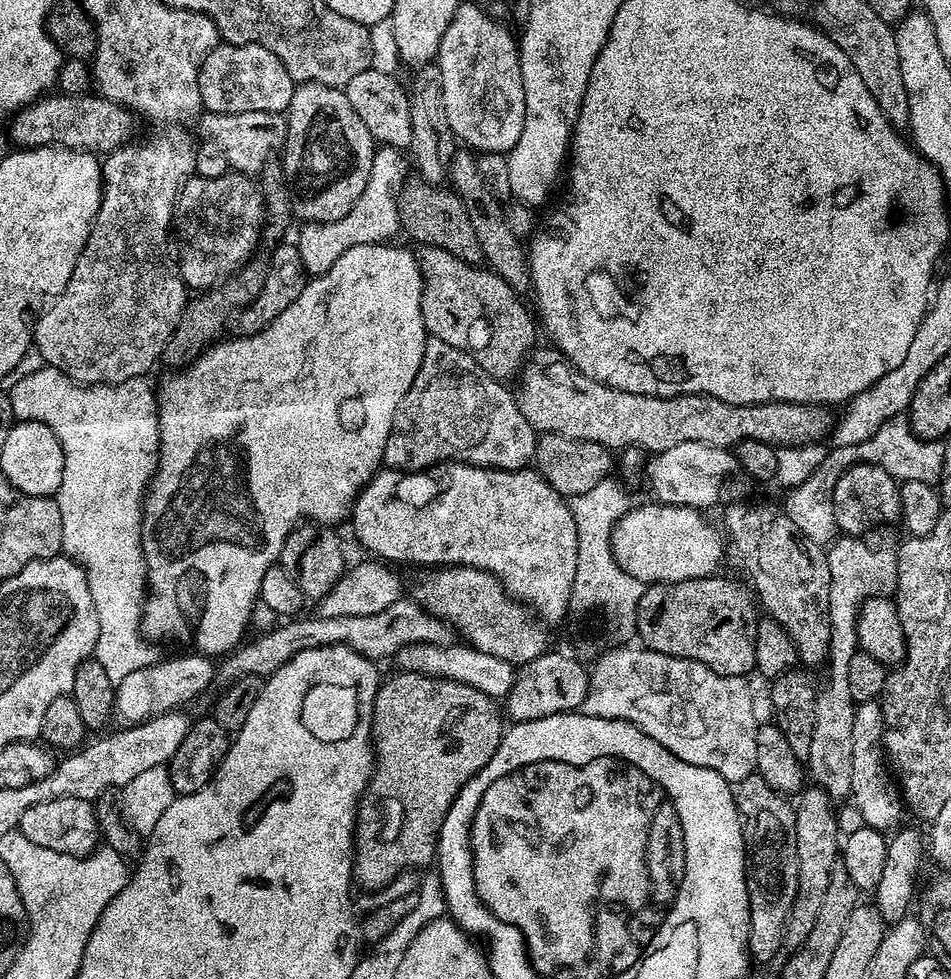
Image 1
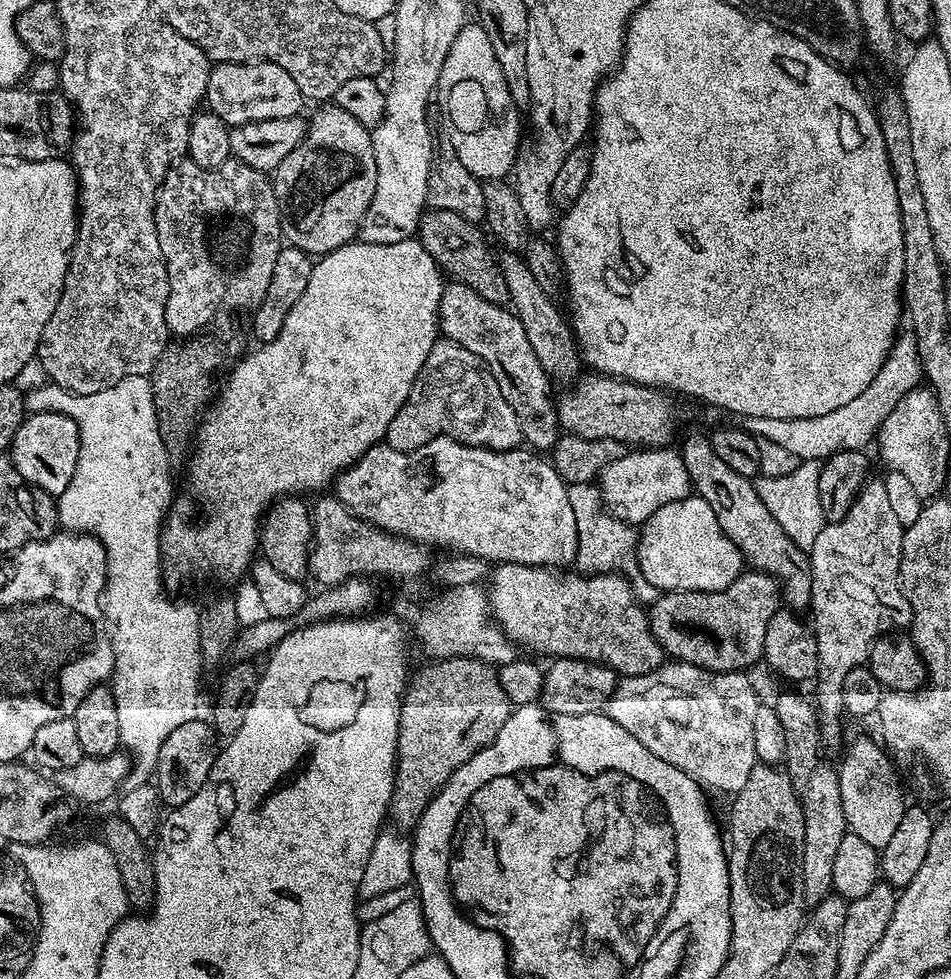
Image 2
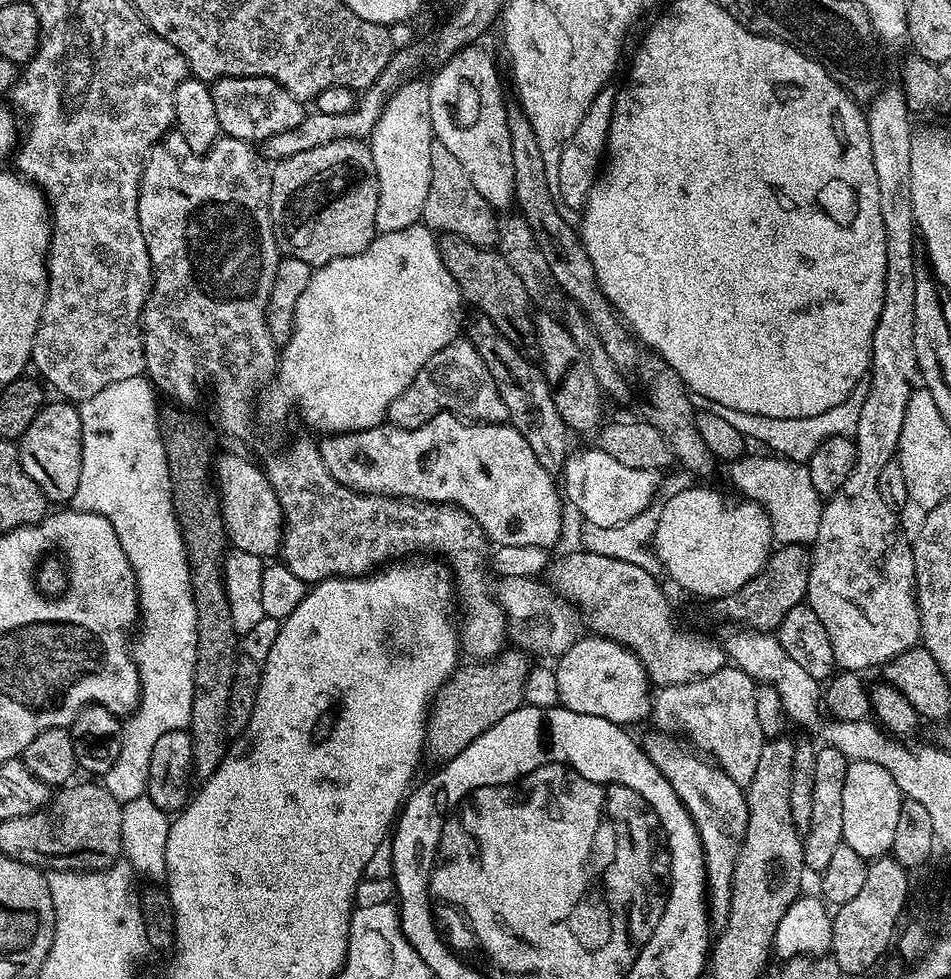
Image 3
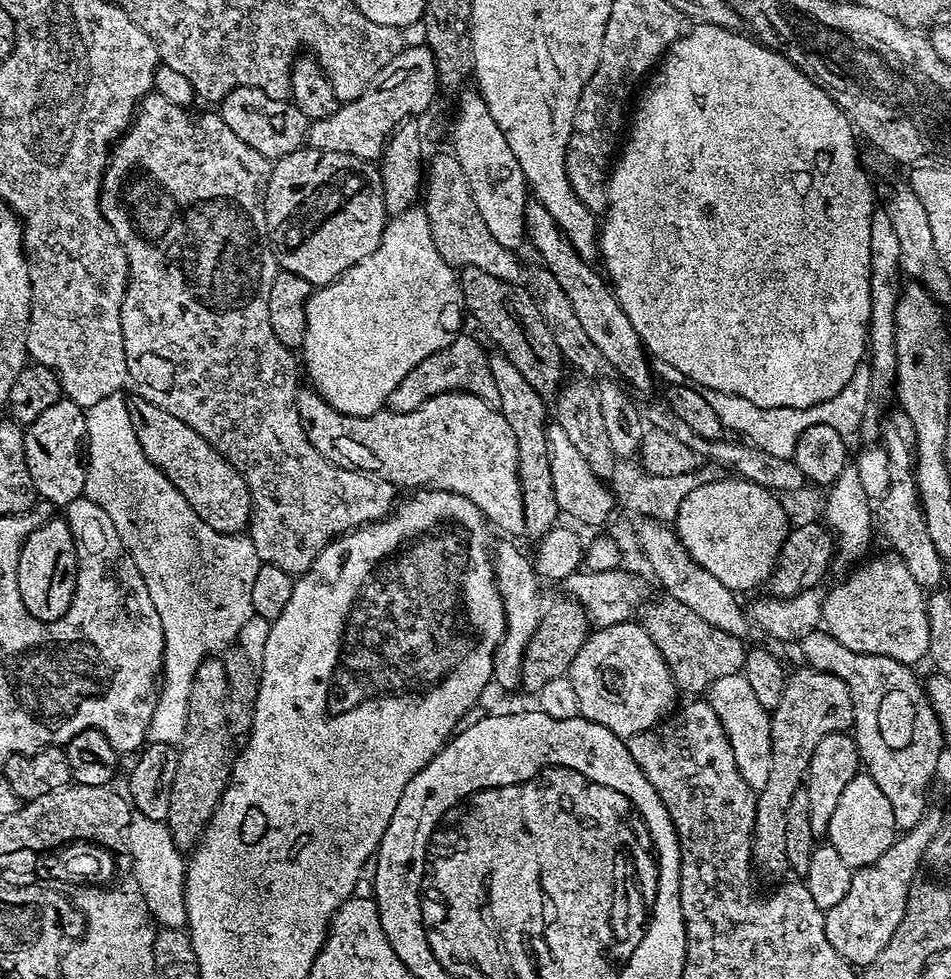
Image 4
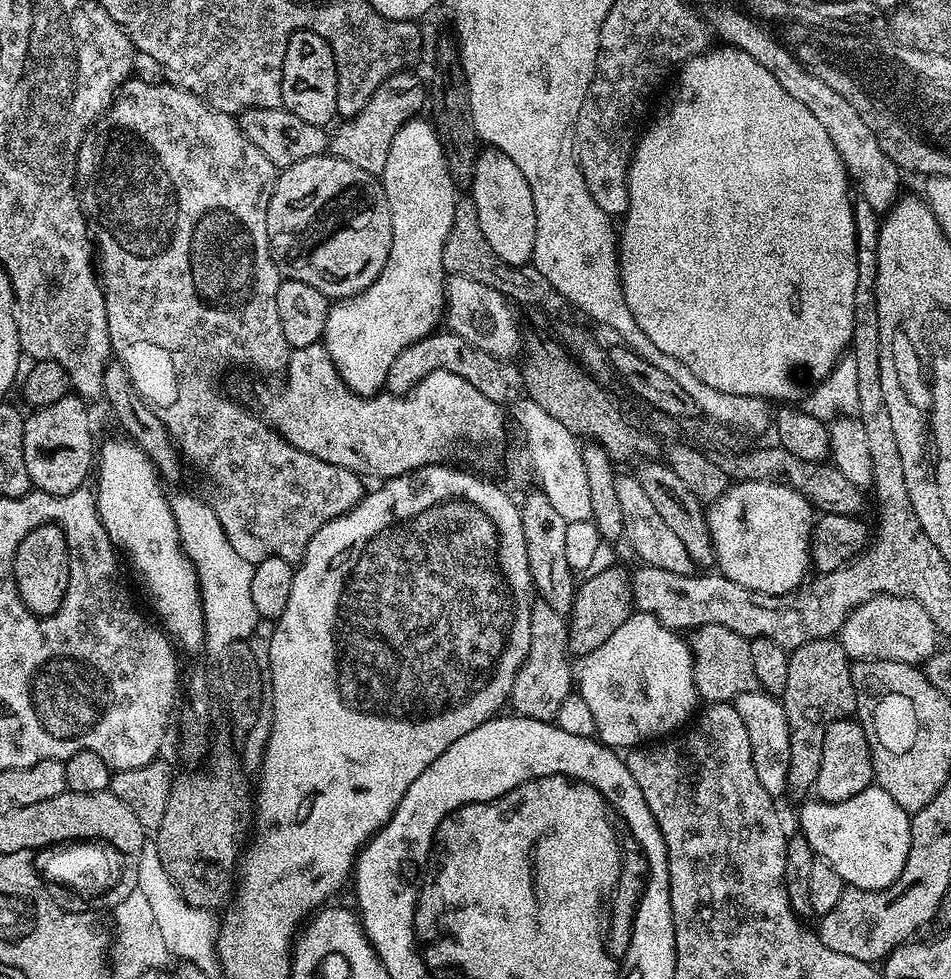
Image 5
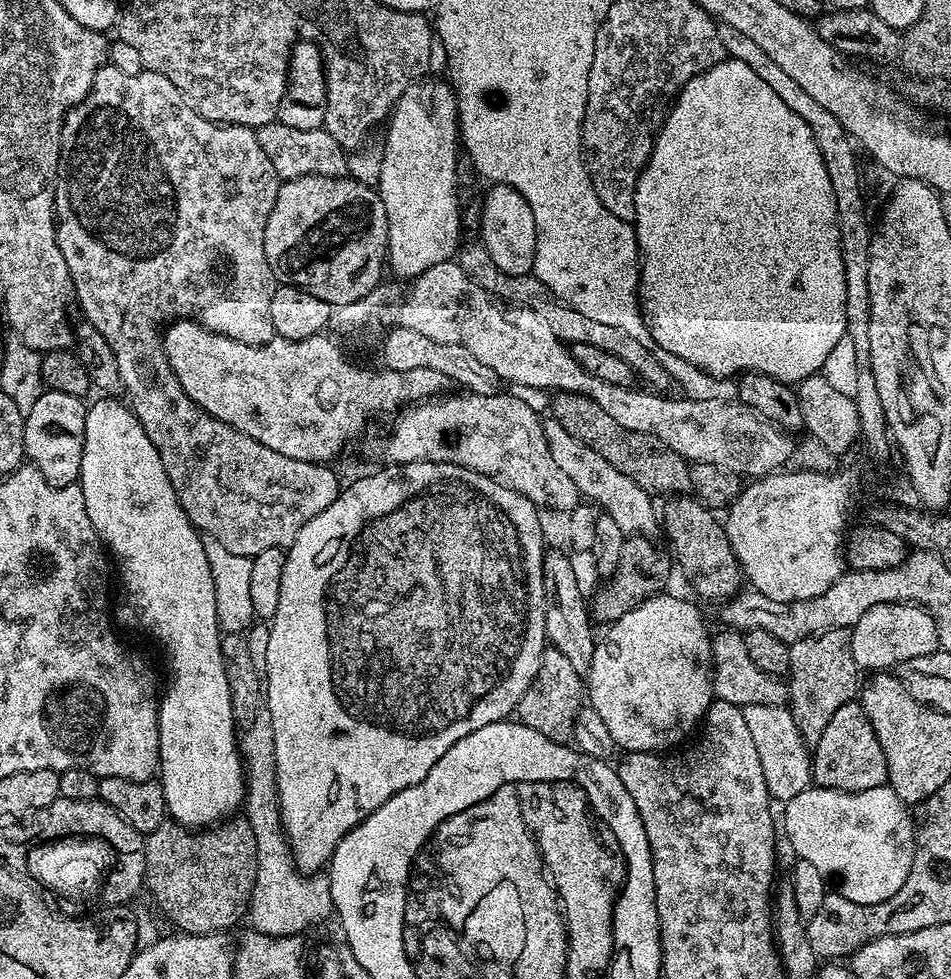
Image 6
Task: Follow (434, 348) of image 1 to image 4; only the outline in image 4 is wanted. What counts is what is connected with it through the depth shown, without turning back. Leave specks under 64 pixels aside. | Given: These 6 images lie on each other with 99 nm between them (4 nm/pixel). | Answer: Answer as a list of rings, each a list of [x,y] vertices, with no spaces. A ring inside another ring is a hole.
[[[467,334],[457,336],[454,342],[450,342],[450,346],[418,362],[418,366],[414,366],[414,370],[410,370],[410,374],[406,374],[402,382],[398,382],[394,394],[390,394],[388,399],[387,411],[413,412],[421,408],[430,398],[443,392],[469,392],[471,396],[482,398],[487,404],[499,405],[498,389],[488,365],[489,357],[489,353],[484,353],[483,346],[474,337]]]

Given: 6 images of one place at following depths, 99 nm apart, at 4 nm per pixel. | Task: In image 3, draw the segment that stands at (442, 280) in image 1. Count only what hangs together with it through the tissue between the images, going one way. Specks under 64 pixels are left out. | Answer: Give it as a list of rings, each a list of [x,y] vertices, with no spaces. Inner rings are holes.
[[[477,315],[475,319],[474,324],[469,328],[467,325],[466,338],[475,345],[478,354],[486,363],[498,394],[506,404],[509,424],[526,439],[542,468],[553,476],[559,475],[570,452],[570,447],[568,448],[570,432],[562,422],[561,415],[558,414],[552,391],[544,380],[543,372],[533,361],[530,363],[521,353],[523,351],[517,345],[510,343],[490,319],[482,315]]]

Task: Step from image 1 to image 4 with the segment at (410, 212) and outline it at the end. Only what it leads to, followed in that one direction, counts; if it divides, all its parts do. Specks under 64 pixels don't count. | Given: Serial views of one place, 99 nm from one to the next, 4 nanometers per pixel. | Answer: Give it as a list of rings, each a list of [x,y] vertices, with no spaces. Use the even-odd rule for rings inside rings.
[[[461,268],[458,275],[464,306],[471,319],[473,316],[484,327],[485,334],[497,344],[496,348],[518,368],[538,394],[545,398],[555,397],[566,380],[566,361],[529,289],[502,282],[494,278],[494,274],[486,274],[486,270],[477,268]]]

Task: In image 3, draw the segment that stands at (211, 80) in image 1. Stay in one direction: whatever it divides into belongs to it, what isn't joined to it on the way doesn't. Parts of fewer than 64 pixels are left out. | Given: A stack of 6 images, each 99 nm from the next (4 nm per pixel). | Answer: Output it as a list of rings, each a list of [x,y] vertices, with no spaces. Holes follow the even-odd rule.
[[[224,76],[211,85],[214,110],[223,135],[249,142],[263,142],[282,134],[282,130],[294,130],[306,114],[301,101],[290,94],[274,78],[265,76]]]

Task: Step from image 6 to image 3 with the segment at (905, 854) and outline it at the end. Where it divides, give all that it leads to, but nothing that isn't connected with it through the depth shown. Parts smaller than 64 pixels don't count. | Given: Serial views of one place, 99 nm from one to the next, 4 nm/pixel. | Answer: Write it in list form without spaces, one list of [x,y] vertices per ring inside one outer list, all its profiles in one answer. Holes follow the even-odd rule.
[[[851,761],[842,786],[842,842],[866,862],[887,857],[892,850],[901,803],[898,782],[878,762]]]

